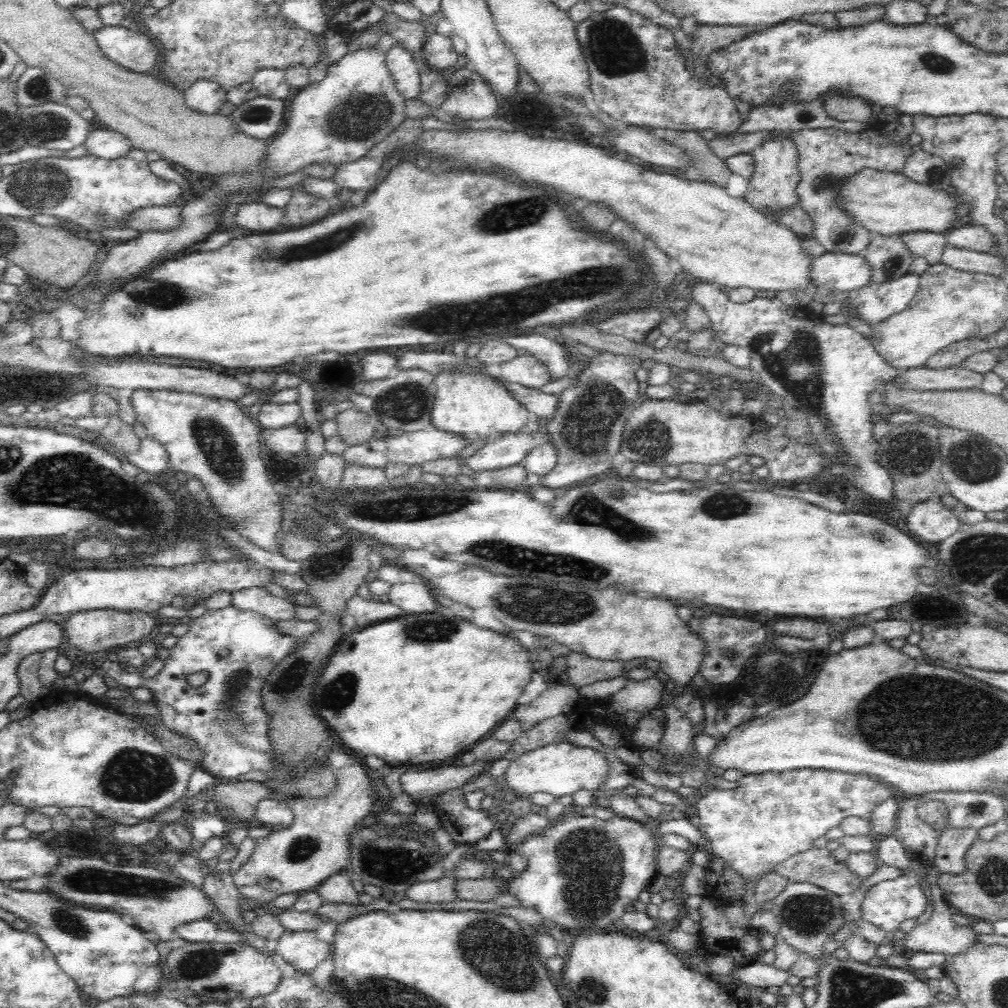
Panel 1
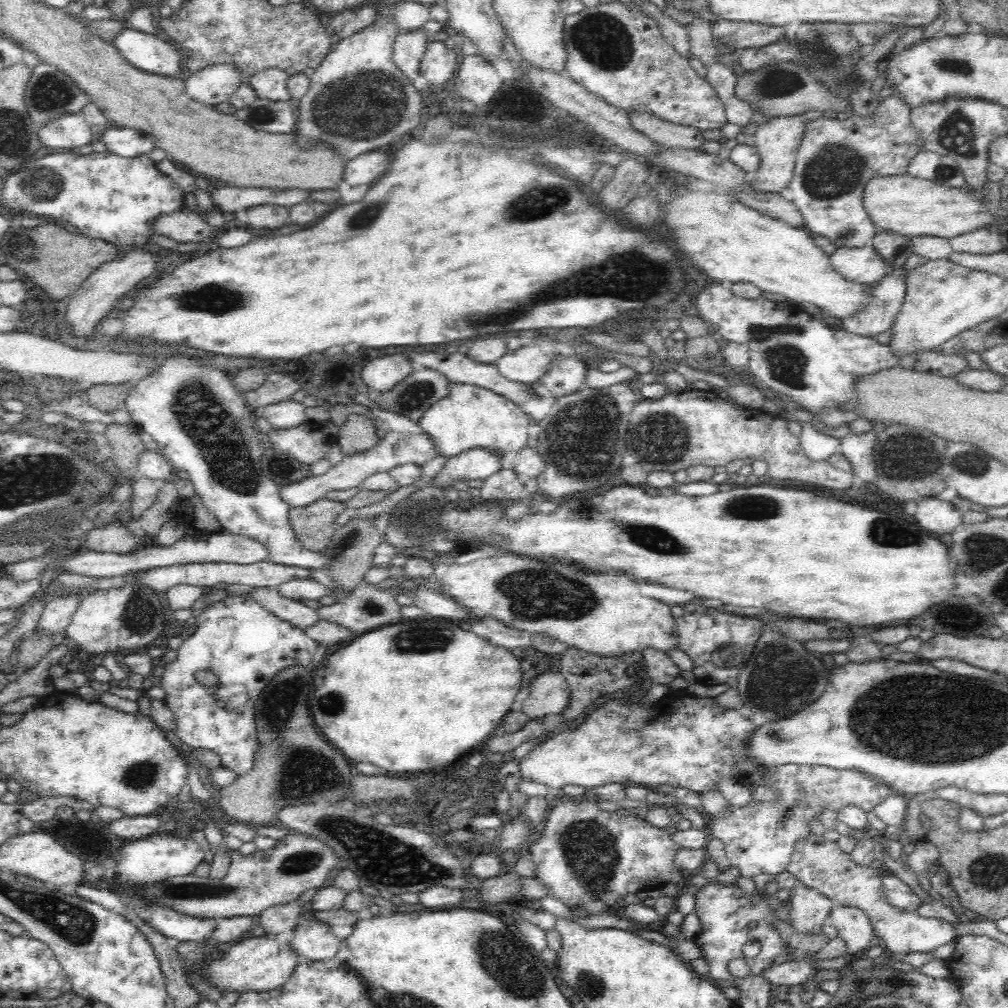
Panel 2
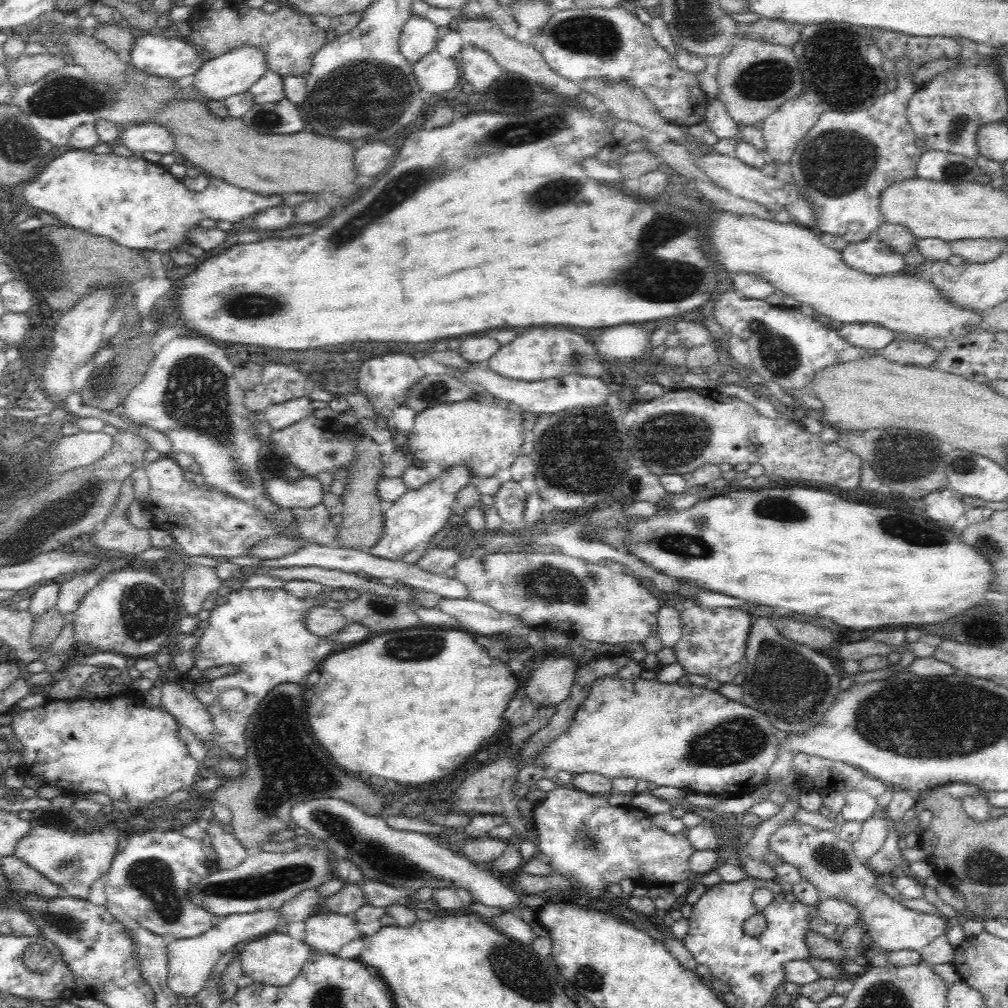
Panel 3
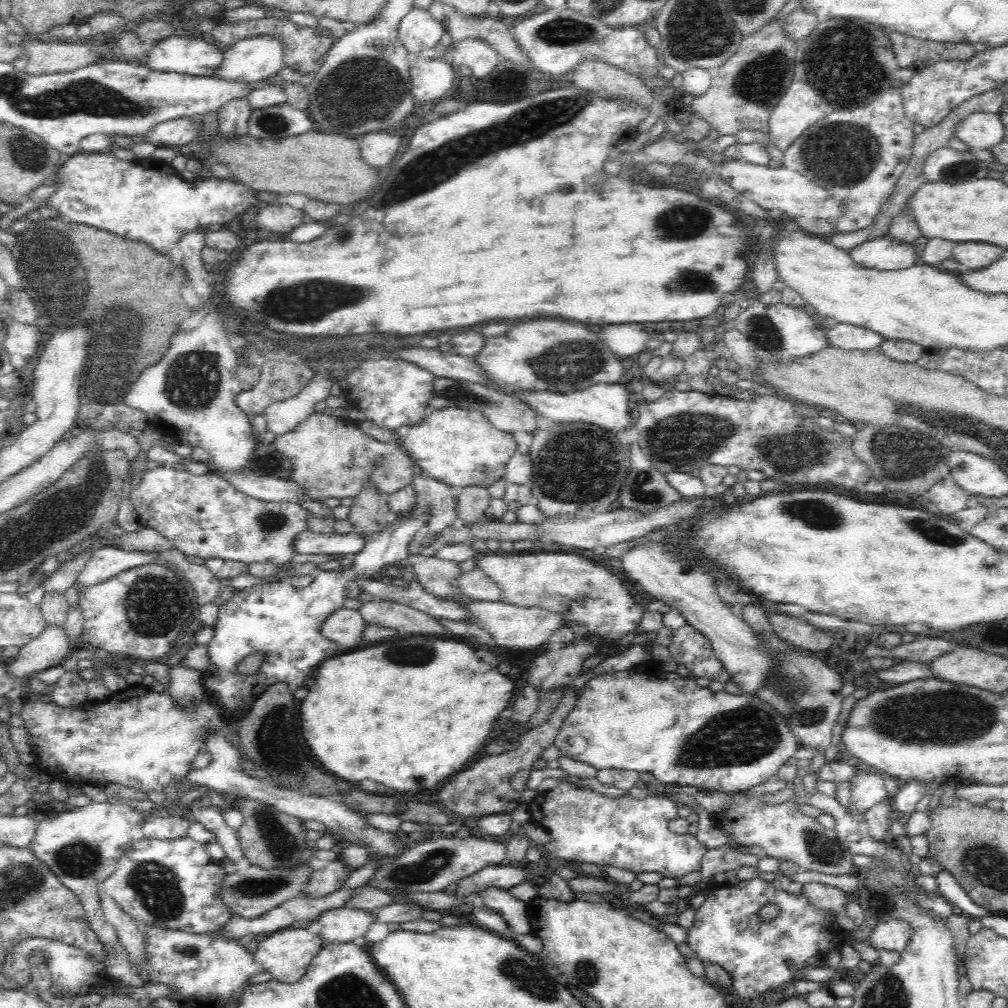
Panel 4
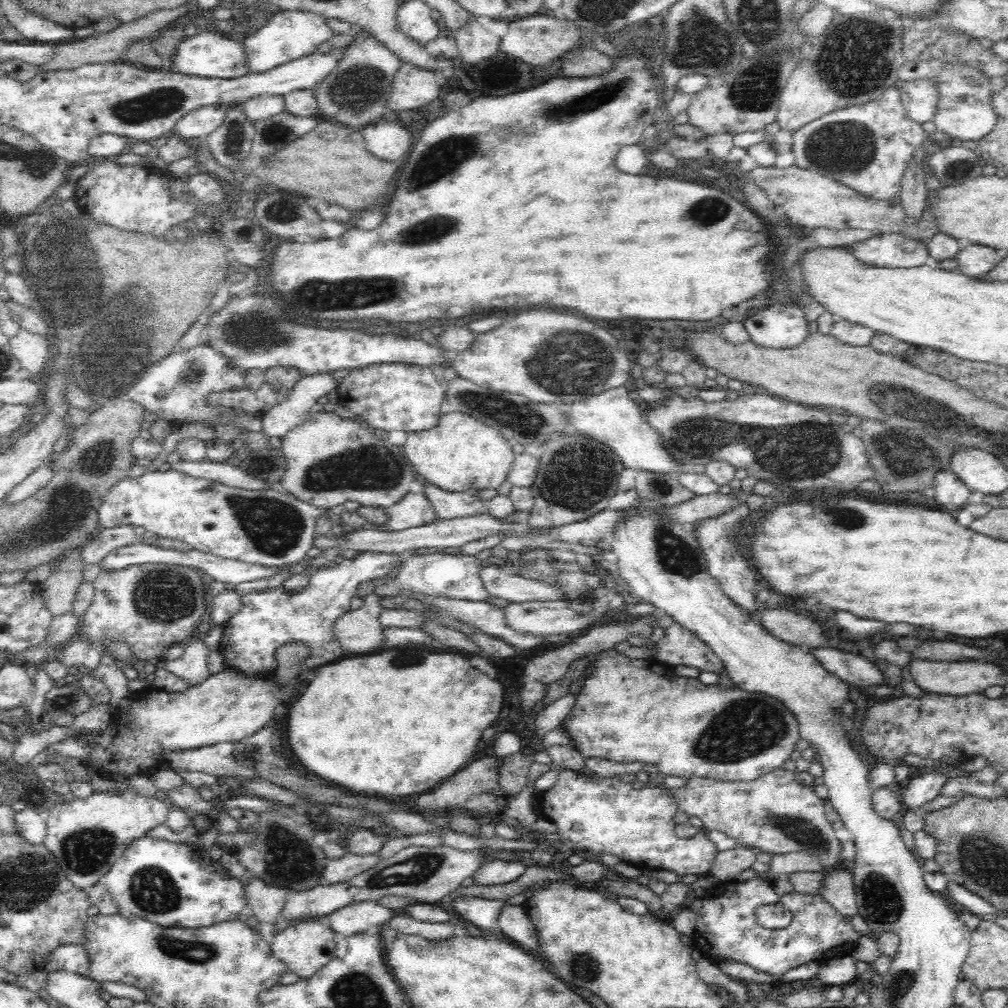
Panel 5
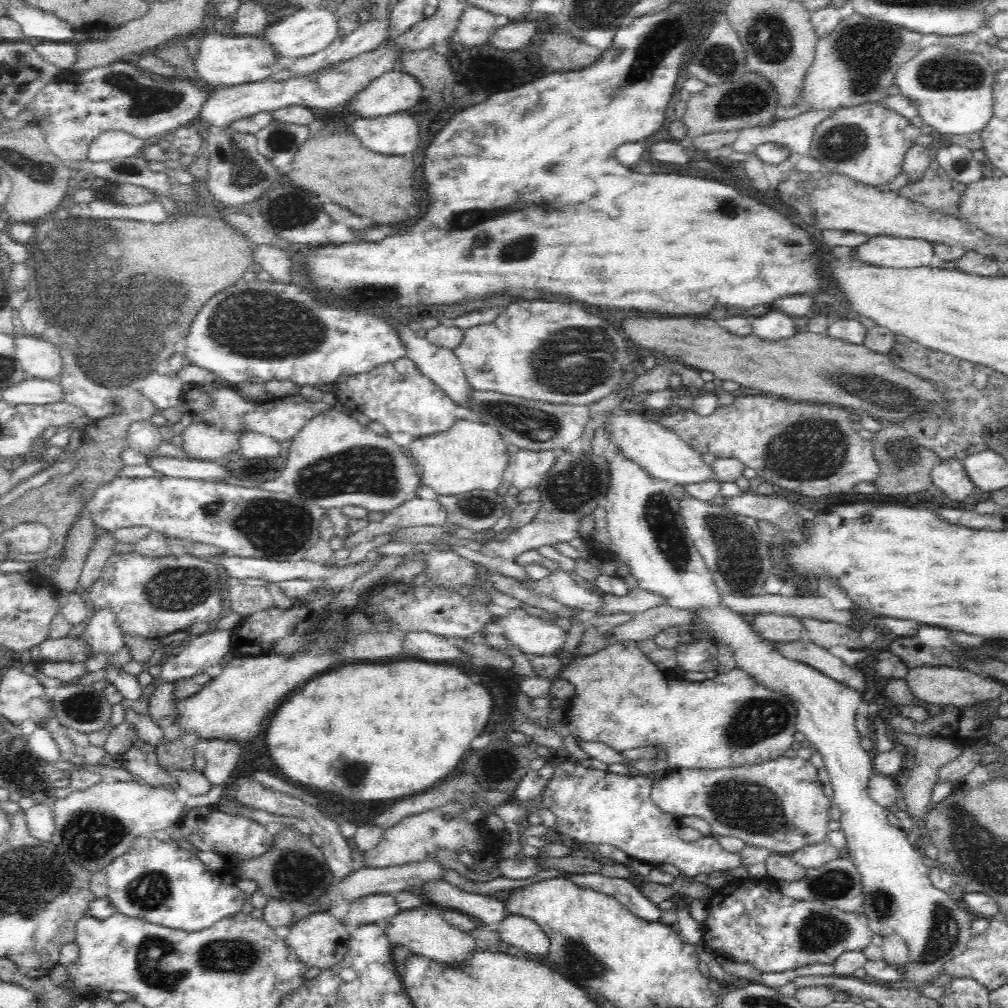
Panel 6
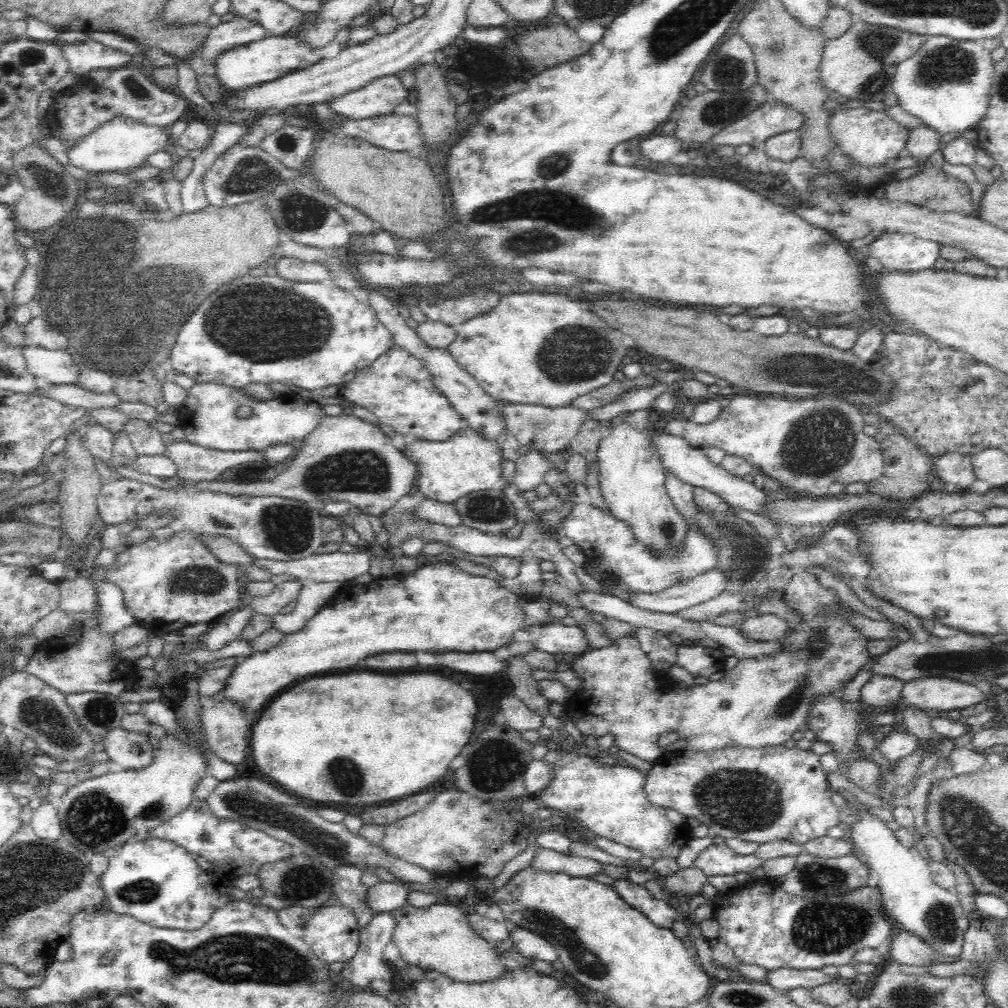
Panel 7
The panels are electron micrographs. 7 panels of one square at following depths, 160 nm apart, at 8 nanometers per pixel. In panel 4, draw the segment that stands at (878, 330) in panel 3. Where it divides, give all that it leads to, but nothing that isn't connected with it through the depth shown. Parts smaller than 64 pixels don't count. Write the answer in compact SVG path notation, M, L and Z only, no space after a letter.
M838 324L836 328L828 330L828 338L834 348L848 351L876 349L884 342L877 332L846 324Z

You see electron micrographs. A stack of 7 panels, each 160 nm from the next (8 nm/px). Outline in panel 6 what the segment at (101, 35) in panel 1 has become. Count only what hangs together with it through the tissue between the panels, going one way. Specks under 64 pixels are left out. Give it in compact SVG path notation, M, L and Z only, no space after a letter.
M208 34L202 38L198 51L192 58L194 73L202 83L218 87L231 87L268 79L270 74L284 66L278 63L272 47L262 41L262 36L230 36L230 34Z

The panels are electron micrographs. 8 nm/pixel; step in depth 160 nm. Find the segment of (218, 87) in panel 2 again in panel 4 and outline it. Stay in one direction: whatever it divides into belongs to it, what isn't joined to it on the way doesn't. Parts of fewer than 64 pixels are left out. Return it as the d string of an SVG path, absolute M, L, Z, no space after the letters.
M276 35L245 38L222 52L222 62L214 77L258 85L277 75L282 68L282 45Z

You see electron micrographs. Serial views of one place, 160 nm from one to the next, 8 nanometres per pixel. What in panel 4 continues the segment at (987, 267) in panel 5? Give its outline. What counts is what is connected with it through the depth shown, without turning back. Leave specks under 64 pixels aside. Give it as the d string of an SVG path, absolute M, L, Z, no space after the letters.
M960 242L954 243L951 258L958 260L961 269L980 270L996 262L1004 251L1001 246L986 242Z

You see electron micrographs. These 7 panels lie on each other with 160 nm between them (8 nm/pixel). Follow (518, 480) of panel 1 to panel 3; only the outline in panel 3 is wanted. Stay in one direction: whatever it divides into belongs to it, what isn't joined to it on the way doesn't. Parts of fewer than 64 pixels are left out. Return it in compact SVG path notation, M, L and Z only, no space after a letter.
M511 481L502 482L492 495L493 506L497 508L503 520L506 532L517 533L525 526L523 510L526 504L527 489L523 484Z

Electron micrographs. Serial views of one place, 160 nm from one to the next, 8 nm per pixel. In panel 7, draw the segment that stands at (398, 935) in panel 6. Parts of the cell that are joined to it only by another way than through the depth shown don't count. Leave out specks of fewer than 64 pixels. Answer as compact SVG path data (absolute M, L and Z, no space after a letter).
M406 903L394 910L392 917L396 921L393 942L400 950L402 963L437 970L458 982L487 981L506 971L506 966L498 959L497 950L470 929L466 913L458 906L438 903L414 908Z

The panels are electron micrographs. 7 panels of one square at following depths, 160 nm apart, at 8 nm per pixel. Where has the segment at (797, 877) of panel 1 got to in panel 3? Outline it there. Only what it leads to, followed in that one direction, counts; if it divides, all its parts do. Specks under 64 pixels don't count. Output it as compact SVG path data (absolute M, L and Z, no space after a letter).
M788 820L770 836L769 846L781 856L782 862L796 867L801 878L812 884L823 897L840 899L852 905L868 926L871 945L883 950L885 954L898 950L921 953L925 946L948 930L944 918L910 909L883 892L879 888L880 877L858 861L853 846L841 840L834 830L820 831L796 820Z

